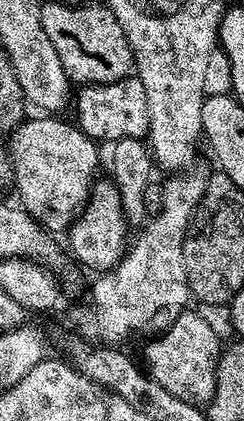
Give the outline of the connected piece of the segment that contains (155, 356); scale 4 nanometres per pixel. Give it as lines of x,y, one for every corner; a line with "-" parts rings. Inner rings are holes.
191,308
177,315
171,328
159,335
160,338
151,341
143,352
144,365
153,380
175,395
175,398
188,404
206,405
217,385
217,362
223,351
221,338

